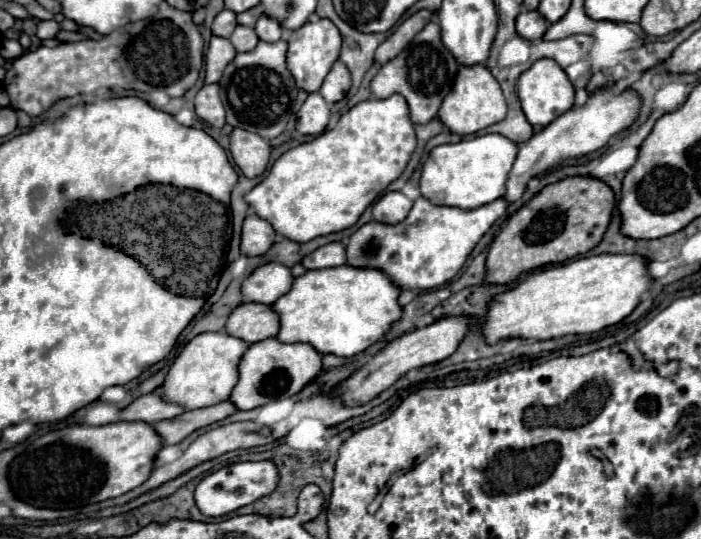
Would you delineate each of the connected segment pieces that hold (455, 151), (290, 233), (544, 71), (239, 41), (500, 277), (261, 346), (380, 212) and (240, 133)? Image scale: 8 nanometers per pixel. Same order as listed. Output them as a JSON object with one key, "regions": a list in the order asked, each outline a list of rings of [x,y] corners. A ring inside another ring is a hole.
{"regions":[[[[486,134],[464,138],[458,144],[436,146],[422,168],[420,192],[432,204],[456,206],[456,208],[478,208],[506,192],[506,176],[516,160],[518,146],[502,134]]],[[[398,94],[386,100],[372,98],[350,108],[338,120],[336,128],[282,154],[274,162],[270,174],[246,194],[246,202],[262,220],[270,222],[278,234],[294,242],[310,242],[316,236],[342,232],[354,226],[362,212],[388,188],[388,184],[400,178],[414,150],[416,134],[410,120],[410,108],[406,108],[406,100],[402,100],[402,96]]],[[[542,58],[534,62],[526,72],[518,78],[518,98],[522,104],[522,110],[532,126],[548,126],[552,120],[556,120],[562,112],[574,106],[574,86],[564,74],[564,70],[554,64],[550,58]]],[[[236,26],[236,30],[230,36],[230,42],[234,44],[236,52],[250,52],[256,48],[258,36],[250,26]]],[[[574,176],[546,186],[524,208],[510,216],[506,226],[492,240],[484,280],[488,284],[512,284],[526,272],[548,264],[562,264],[574,256],[586,254],[602,240],[612,216],[612,208],[614,194],[600,180]]],[[[266,338],[262,342],[250,344],[238,368],[240,380],[234,386],[230,400],[238,406],[238,410],[252,410],[272,400],[298,394],[322,372],[322,356],[312,344],[284,344],[278,338]]],[[[388,192],[384,194],[372,208],[374,220],[382,224],[400,224],[406,220],[412,208],[412,200],[408,200],[402,192]]],[[[234,128],[230,134],[230,152],[246,178],[262,176],[270,160],[270,142],[254,132]]]]}

